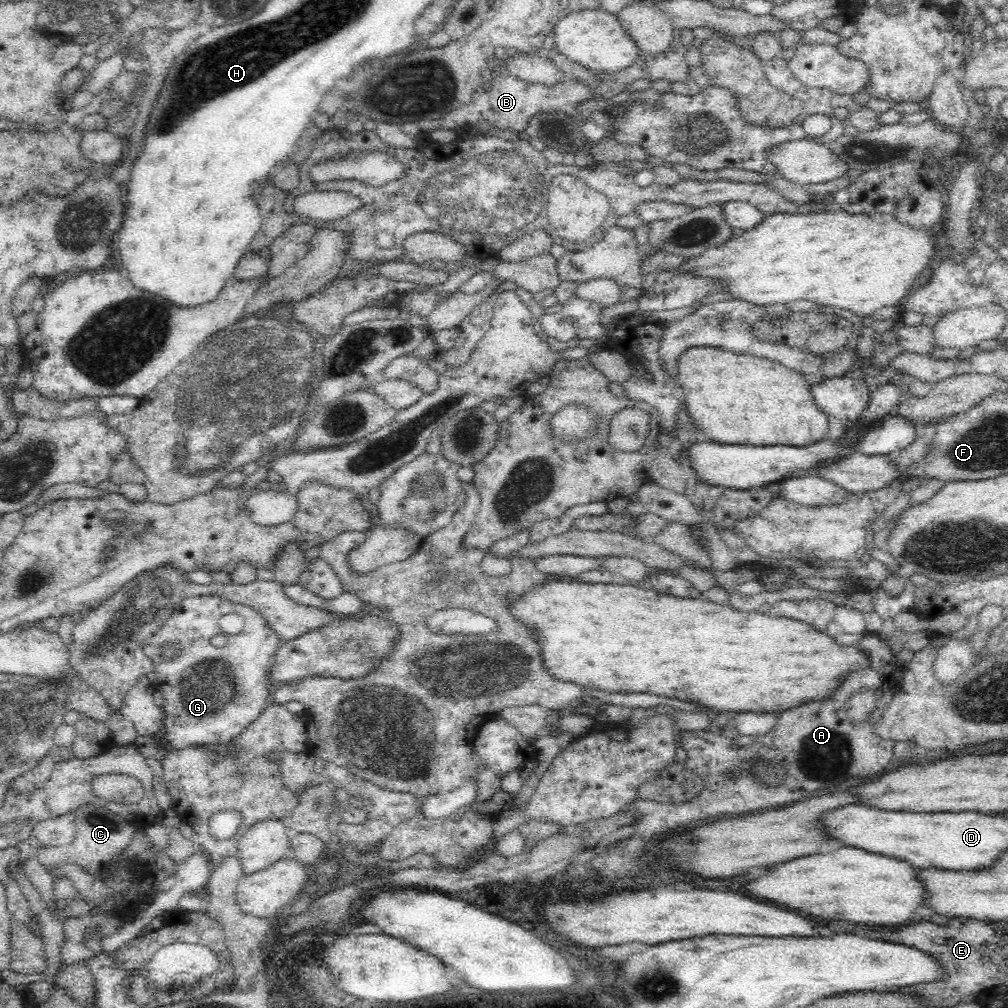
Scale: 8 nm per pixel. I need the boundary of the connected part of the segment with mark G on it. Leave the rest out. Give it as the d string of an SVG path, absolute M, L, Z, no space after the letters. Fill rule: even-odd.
M192 596L180 602L173 614L165 619L162 626L145 640L143 646L146 655L154 665L157 688L163 692L163 726L166 728L163 743L169 749L189 746L225 744L237 737L250 723L262 714L272 694L272 687L266 680L266 674L273 663L273 657L282 645L277 634L267 626L261 613L242 604L234 604L220 596ZM236 612L244 618L244 628L236 636L225 636L223 648L215 649L210 639L221 634L218 620L224 614ZM176 645L180 654L164 657L161 647Z

